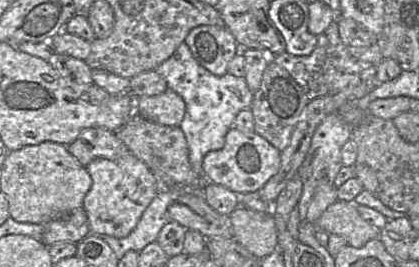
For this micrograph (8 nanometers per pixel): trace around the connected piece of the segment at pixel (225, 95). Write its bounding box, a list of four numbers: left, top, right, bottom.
[155,41,254,177]

